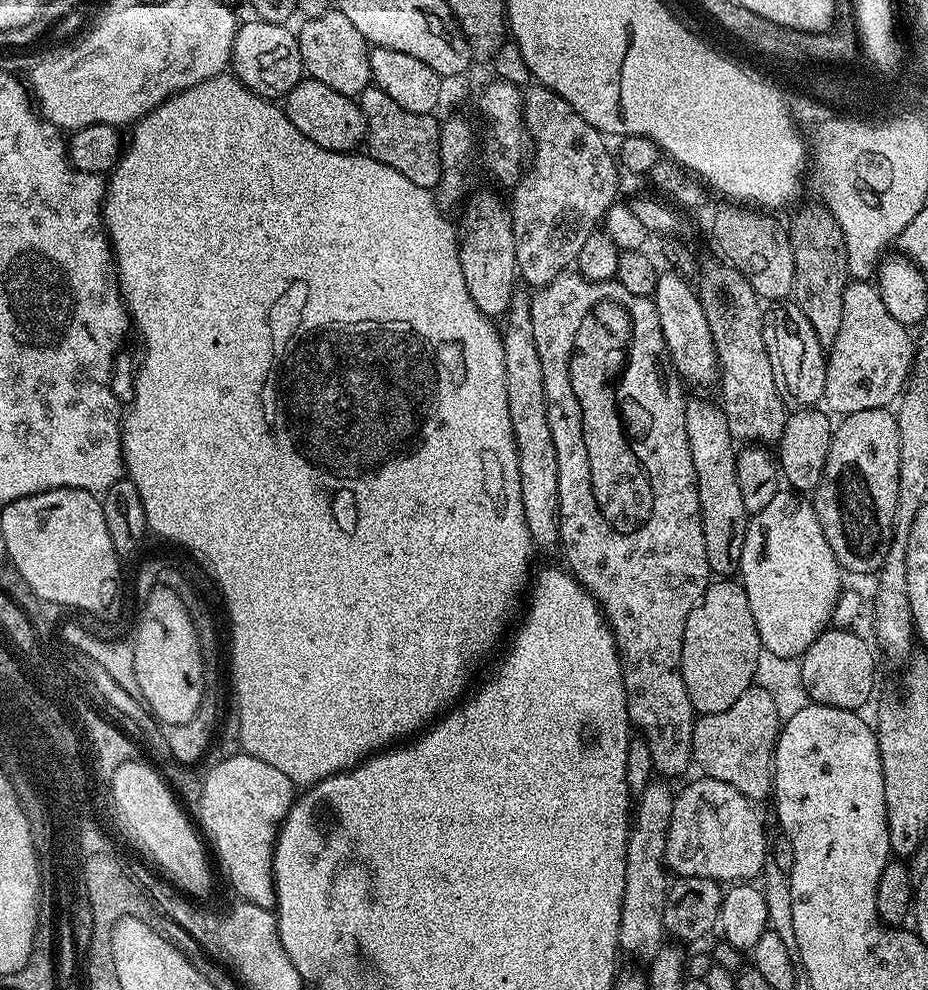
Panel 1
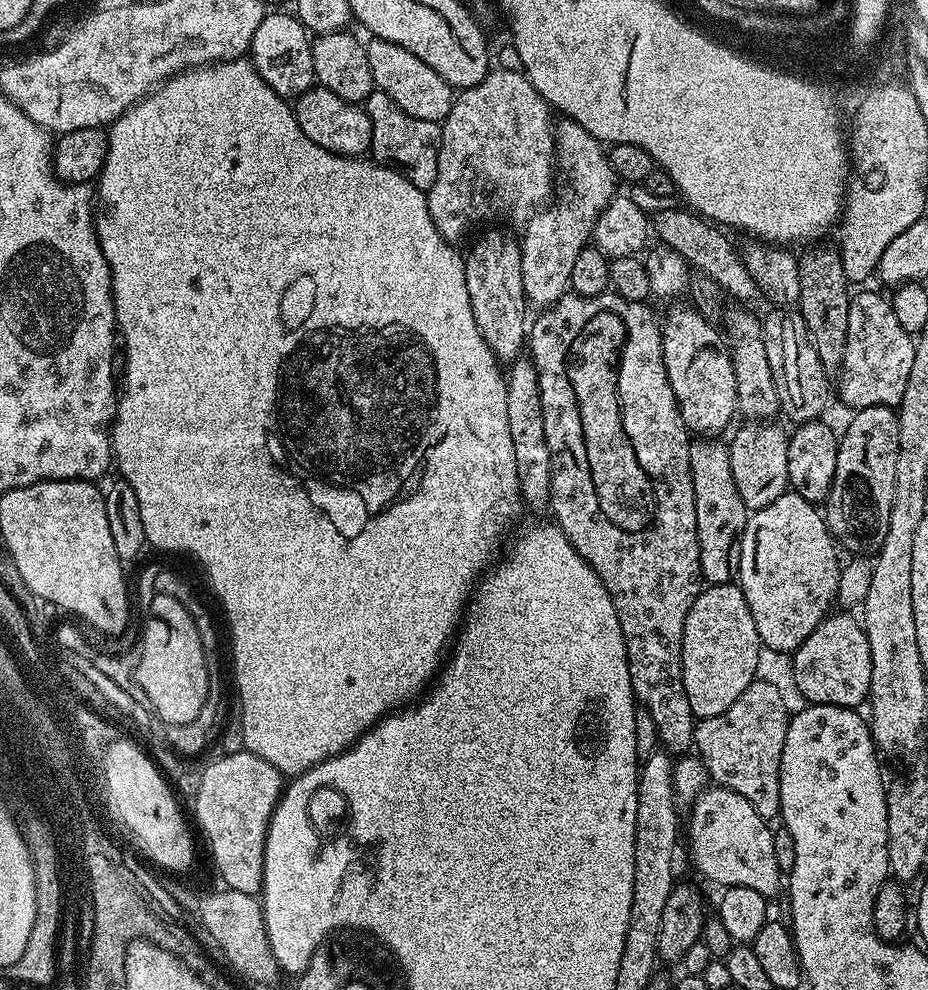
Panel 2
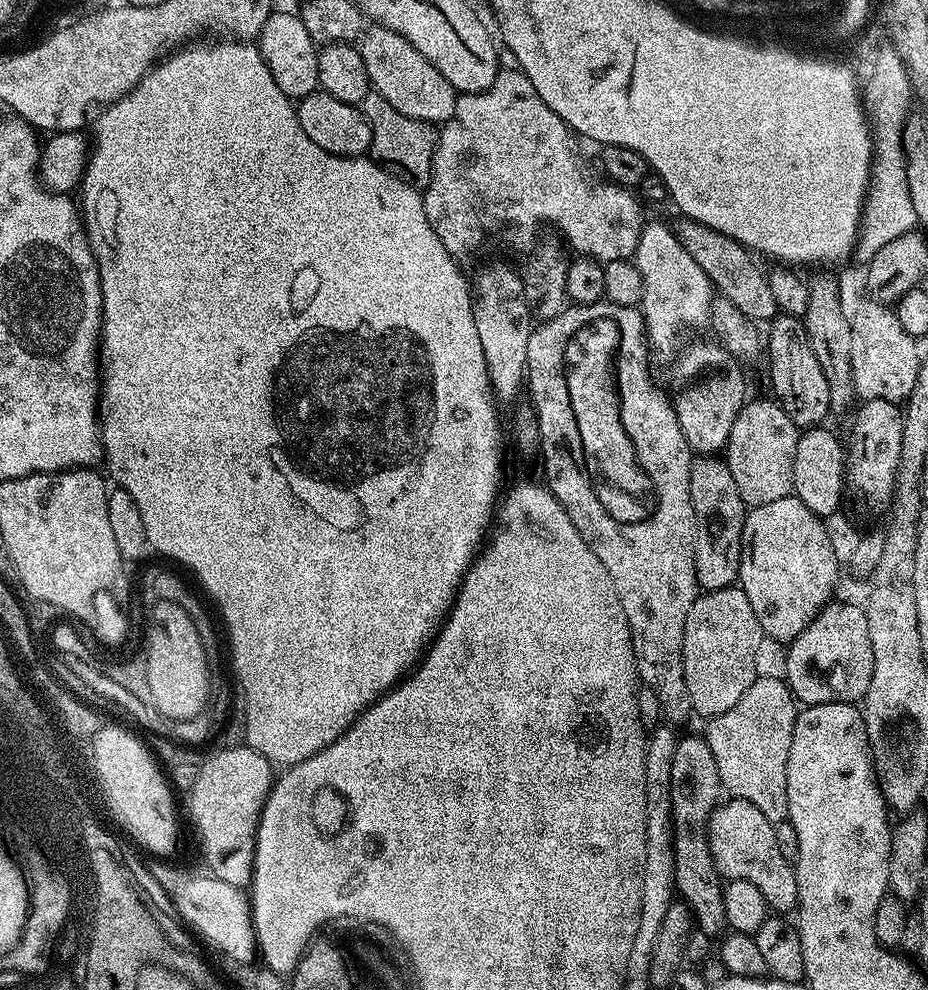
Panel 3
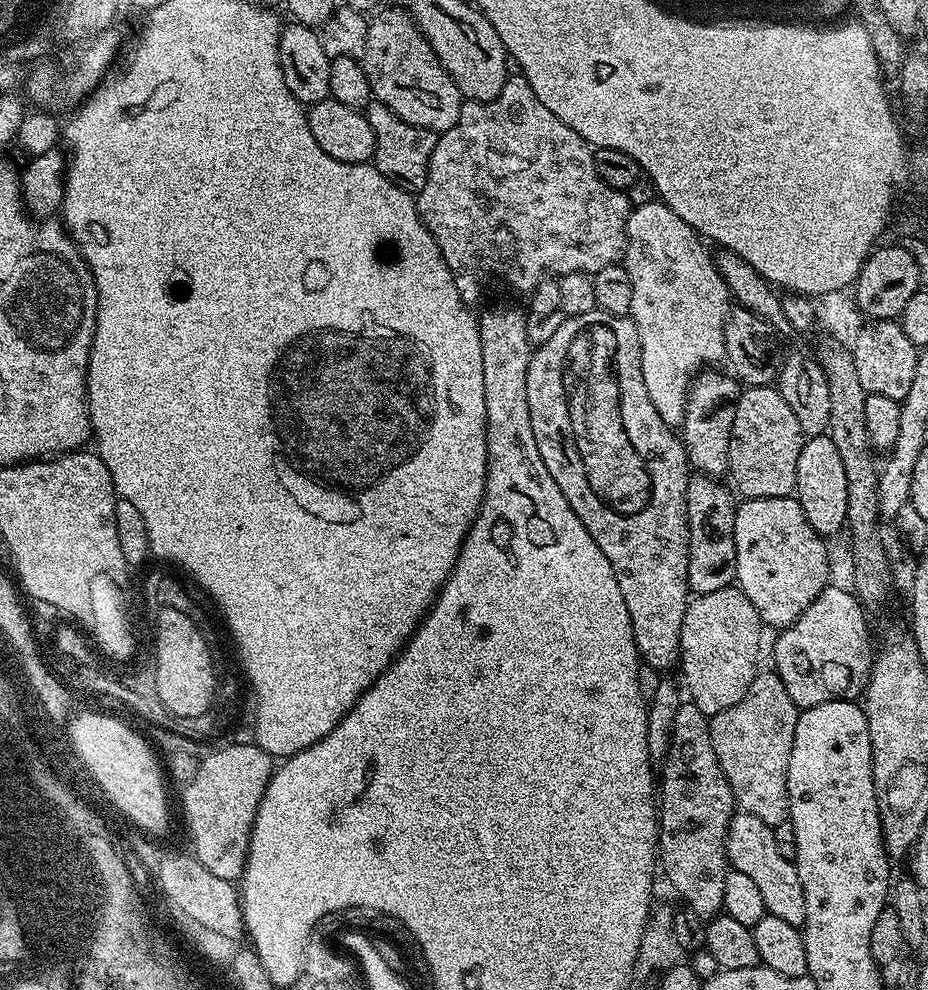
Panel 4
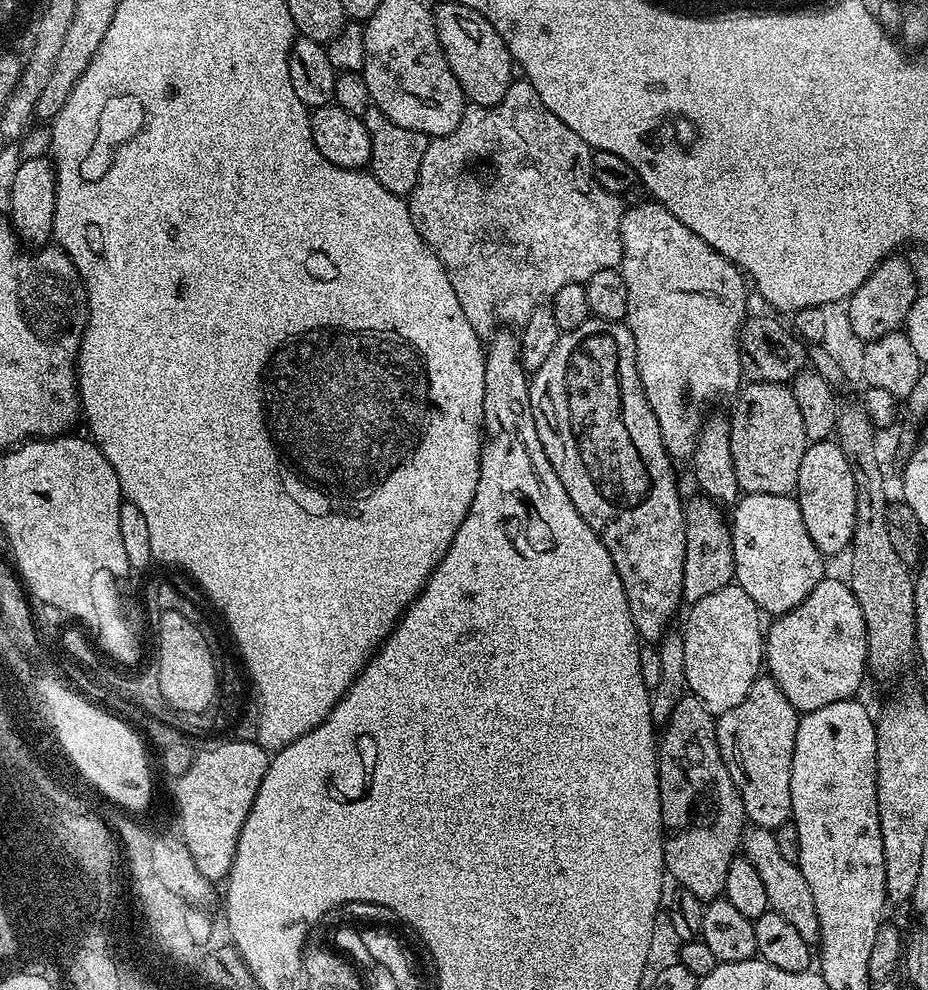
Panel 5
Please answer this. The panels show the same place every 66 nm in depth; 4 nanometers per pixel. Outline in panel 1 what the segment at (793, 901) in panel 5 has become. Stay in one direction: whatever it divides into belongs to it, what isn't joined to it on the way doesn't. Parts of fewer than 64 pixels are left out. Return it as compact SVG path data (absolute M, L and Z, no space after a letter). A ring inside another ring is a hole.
M699 779L675 793L666 834L665 865L680 878L703 876L717 882L755 881L769 859L770 840L764 837L764 824L752 809L753 801L726 782Z

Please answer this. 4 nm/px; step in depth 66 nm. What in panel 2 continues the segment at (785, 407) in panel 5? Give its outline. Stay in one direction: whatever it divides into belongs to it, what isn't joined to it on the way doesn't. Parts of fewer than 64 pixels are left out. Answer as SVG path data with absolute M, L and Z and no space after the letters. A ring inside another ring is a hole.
M752 418L733 434L728 444L730 470L734 470L734 486L742 495L742 502L749 511L769 505L774 497L780 497L789 487L788 482L788 437L789 429L772 424L768 418Z

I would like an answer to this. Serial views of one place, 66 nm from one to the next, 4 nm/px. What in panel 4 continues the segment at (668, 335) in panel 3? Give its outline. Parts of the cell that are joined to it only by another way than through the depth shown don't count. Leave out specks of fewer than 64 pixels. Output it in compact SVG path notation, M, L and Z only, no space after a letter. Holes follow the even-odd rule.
M659 199L650 202L646 206L632 208L628 214L628 225L626 226L626 243L624 245L624 259L622 261L624 269L630 274L630 286L632 287L632 297L630 298L630 315L638 330L638 342L640 343L640 369L642 370L642 382L646 382L646 394L650 394L650 402L654 402L654 410L662 414L662 422L669 426L680 426L684 422L684 411L688 401L688 388L697 372L707 369L725 359L723 332L726 326L730 311L730 293L727 282L719 274L713 253L708 253L705 241L692 229L674 210L670 210Z

